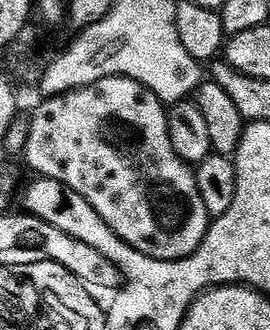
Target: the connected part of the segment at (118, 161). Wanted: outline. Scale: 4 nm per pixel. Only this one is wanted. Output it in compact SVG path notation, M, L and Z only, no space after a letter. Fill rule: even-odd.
M110 76L101 82L93 82L84 88L78 88L72 92L63 92L59 96L52 96L42 101L44 104L35 112L35 117L31 120L31 136L27 140L27 164L35 171L34 175L39 178L55 180L59 184L65 185L69 190L81 194L89 206L114 230L119 237L129 246L133 246L141 254L152 256L158 260L183 260L186 256L192 256L201 246L209 227L209 217L205 210L205 202L201 199L201 190L197 190L195 173L192 165L186 160L182 160L173 150L173 142L169 138L167 129L168 109L153 94L150 88L141 86L136 80L130 80L124 76Z

